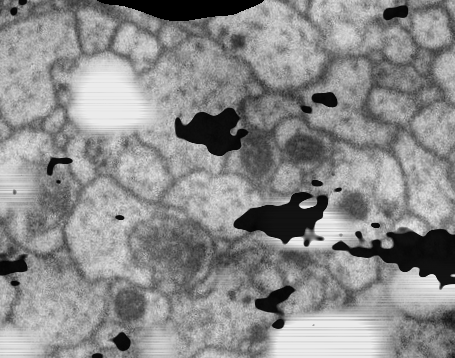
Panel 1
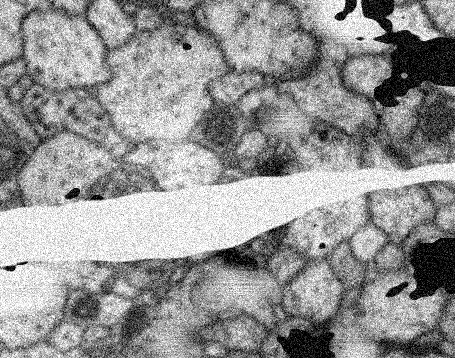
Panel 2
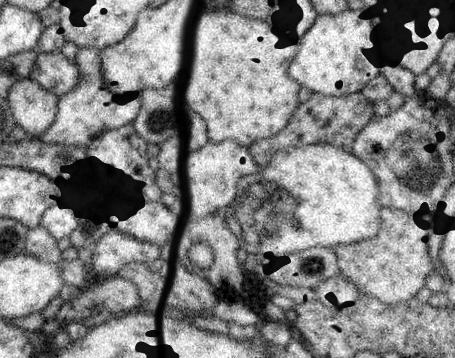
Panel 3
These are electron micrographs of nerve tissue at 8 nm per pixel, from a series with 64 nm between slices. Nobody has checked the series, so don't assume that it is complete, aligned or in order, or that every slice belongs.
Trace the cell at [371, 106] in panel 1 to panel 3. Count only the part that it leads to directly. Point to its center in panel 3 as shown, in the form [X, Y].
[52, 70]

